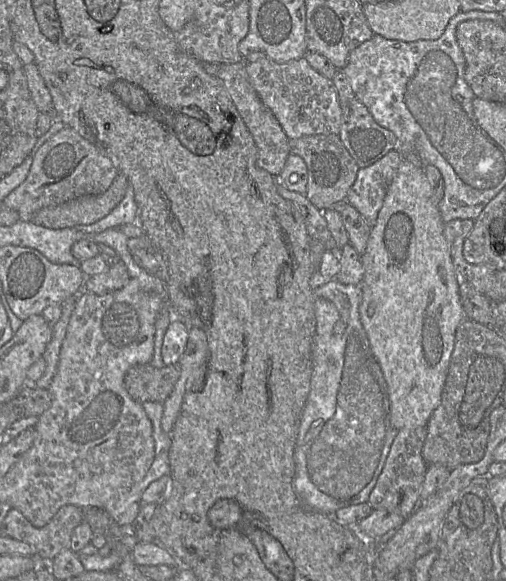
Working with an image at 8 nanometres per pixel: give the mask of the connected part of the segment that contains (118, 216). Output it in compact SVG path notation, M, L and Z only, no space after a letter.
M128 186L122 201L104 218L89 225L79 225L75 229L85 233L101 233L110 228L137 223L138 208L132 186Z

